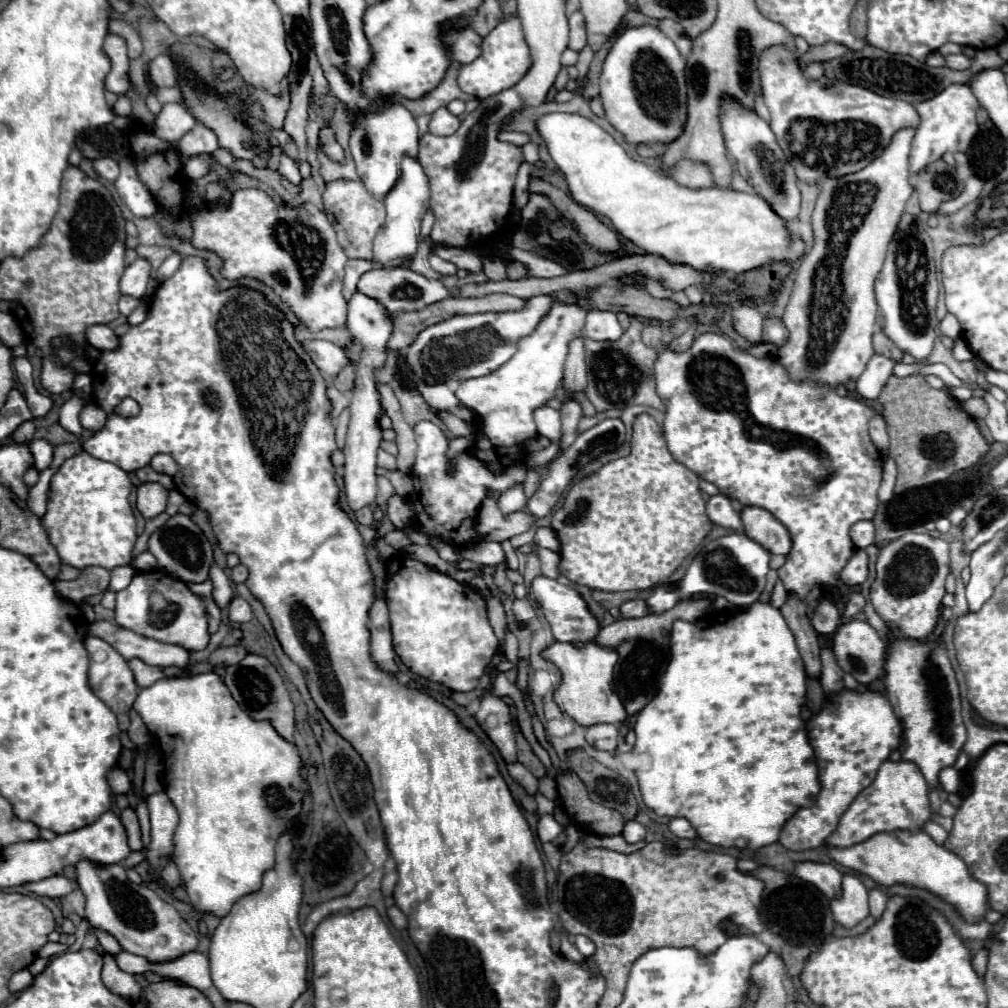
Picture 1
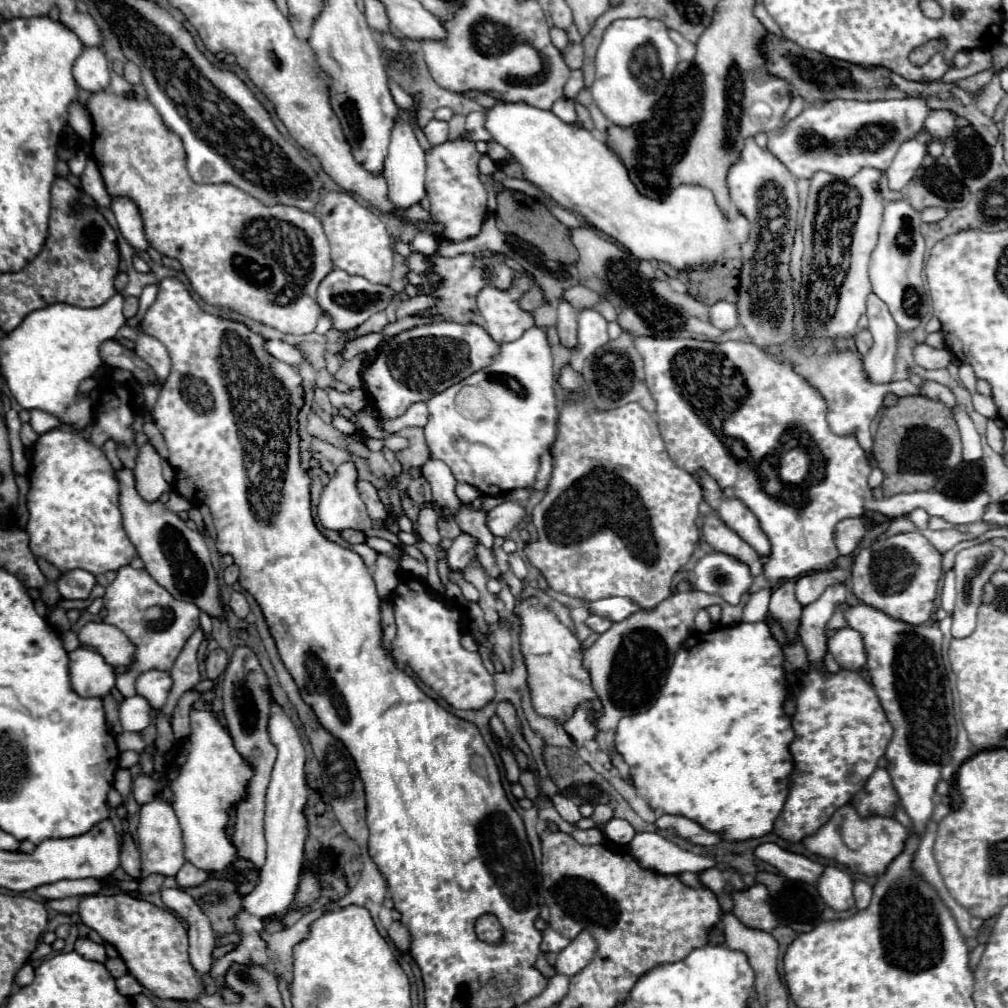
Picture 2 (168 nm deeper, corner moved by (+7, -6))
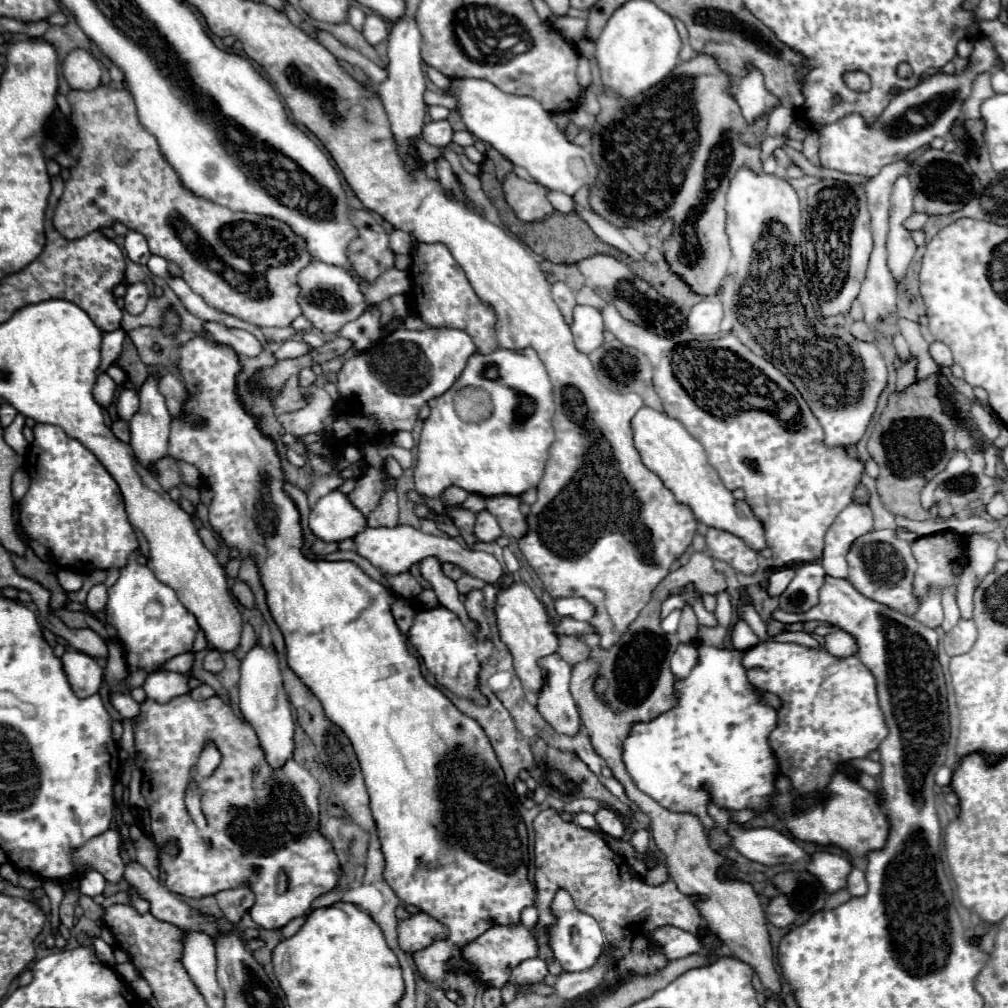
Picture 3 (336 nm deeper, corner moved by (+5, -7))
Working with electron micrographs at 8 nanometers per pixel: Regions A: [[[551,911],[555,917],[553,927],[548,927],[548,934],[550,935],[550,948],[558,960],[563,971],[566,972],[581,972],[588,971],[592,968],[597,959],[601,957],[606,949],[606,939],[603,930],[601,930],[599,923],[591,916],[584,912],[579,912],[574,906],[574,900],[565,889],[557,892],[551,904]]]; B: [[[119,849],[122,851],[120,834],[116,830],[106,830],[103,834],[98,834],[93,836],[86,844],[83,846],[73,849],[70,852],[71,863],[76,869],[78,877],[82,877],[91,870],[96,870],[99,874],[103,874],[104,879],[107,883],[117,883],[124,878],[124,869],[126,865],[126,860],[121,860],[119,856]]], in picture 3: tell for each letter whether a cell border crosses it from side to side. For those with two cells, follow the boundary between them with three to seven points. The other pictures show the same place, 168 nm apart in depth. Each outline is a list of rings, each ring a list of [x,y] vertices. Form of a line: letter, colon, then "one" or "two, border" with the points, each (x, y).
A: one
B: one

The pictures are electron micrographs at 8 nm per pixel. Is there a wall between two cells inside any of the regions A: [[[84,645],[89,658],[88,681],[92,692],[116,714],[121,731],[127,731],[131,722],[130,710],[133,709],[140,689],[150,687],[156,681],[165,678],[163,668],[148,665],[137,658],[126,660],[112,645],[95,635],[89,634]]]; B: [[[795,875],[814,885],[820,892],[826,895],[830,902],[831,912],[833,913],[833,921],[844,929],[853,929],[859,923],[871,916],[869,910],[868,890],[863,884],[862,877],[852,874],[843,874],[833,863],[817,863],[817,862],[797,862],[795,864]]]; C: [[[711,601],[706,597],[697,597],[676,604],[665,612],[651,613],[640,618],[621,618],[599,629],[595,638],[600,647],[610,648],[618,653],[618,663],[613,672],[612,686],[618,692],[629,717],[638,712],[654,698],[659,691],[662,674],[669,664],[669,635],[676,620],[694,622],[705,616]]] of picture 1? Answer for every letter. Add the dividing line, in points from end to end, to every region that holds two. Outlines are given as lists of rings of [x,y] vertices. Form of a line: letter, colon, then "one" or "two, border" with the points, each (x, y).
A: two, border (127, 660), (127, 666), (134, 675), (134, 680), (141, 687)
B: two, border (843, 874), (841, 892), (830, 902)
C: one

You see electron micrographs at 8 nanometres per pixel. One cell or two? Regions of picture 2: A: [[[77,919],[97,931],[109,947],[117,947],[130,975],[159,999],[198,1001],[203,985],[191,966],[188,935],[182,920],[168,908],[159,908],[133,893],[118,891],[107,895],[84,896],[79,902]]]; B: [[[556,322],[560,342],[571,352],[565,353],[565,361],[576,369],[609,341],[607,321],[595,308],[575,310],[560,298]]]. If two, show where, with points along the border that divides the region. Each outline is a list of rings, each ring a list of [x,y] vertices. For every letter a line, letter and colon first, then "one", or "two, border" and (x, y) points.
A: one
B: two, border (578, 310), (576, 342), (572, 350)

